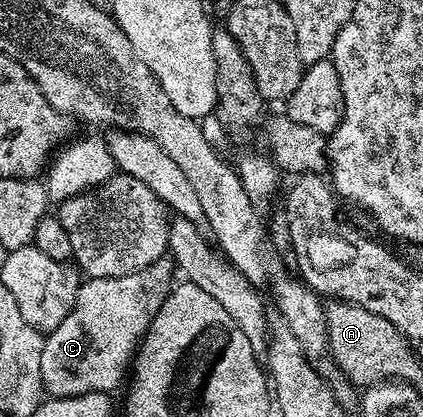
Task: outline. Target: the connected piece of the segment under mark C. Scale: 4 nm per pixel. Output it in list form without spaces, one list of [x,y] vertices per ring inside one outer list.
[[[164,258],[153,262],[145,270],[125,274],[117,278],[87,278],[82,281],[77,290],[75,305],[69,310],[65,322],[57,326],[52,332],[46,333],[41,350],[41,382],[44,393],[48,397],[80,396],[86,392],[114,393],[119,384],[119,378],[124,377],[129,363],[133,358],[133,351],[142,337],[146,327],[157,314],[157,310],[171,293],[173,264]]]

